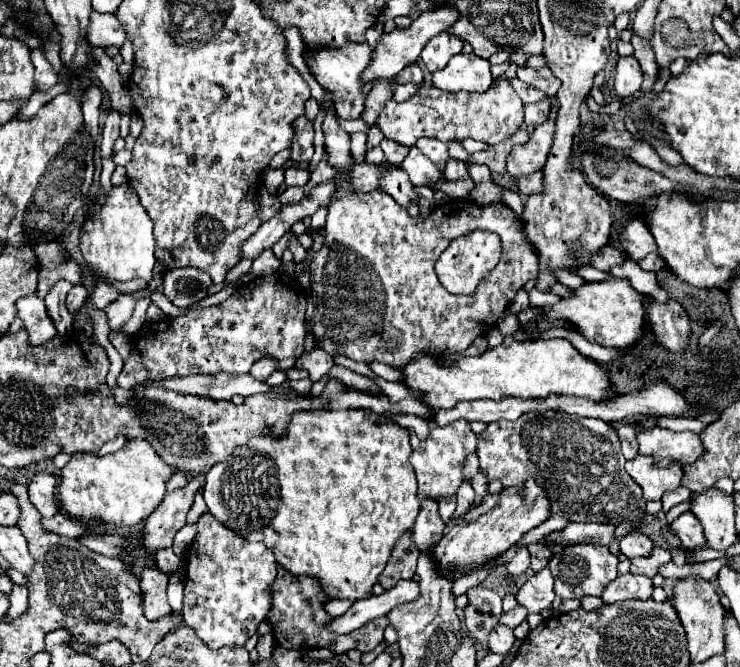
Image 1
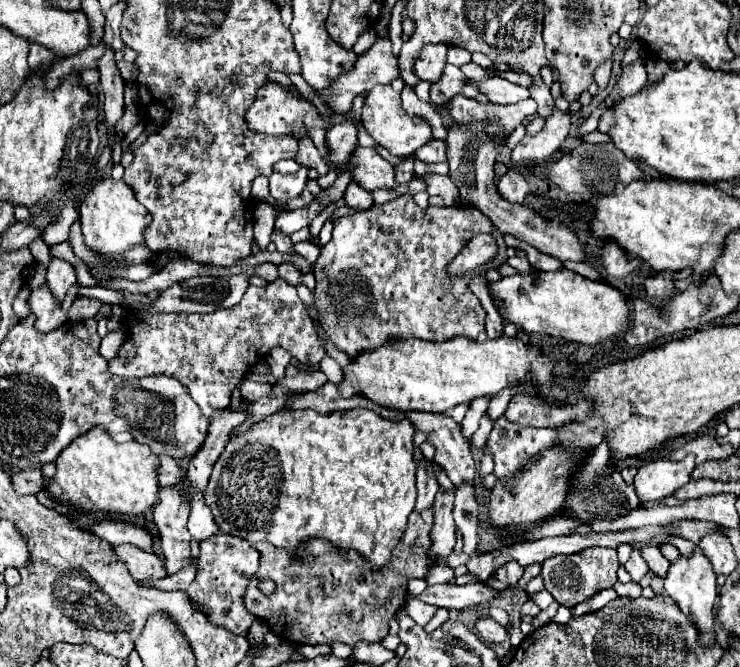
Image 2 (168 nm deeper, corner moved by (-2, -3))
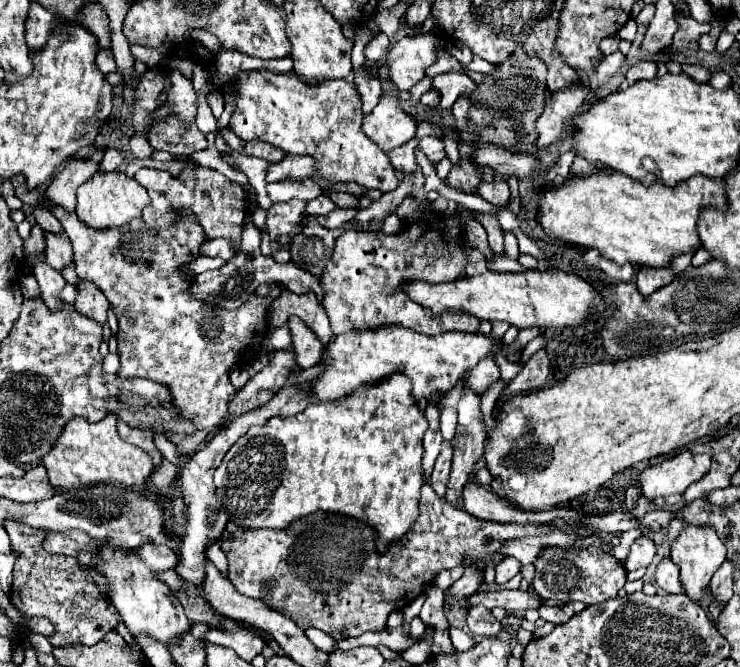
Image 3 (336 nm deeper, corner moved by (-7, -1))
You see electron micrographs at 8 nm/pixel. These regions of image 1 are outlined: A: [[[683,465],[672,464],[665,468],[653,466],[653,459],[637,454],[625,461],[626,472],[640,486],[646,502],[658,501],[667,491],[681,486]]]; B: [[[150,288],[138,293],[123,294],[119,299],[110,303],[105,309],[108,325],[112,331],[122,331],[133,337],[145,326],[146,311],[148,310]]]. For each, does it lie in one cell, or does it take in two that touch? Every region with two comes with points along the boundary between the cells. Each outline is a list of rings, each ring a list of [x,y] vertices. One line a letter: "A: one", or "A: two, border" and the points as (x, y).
A: one
B: two, border (148, 298), (145, 296), (135, 303), (131, 316), (121, 330)

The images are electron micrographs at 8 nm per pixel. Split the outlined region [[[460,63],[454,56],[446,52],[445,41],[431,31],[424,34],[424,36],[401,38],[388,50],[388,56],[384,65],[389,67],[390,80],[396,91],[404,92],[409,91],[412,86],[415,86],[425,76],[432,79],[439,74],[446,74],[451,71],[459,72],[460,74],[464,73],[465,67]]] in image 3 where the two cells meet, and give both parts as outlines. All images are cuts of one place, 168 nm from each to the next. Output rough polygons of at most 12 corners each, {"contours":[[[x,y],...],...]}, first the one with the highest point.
{"contours":[[[433,31],[401,38],[384,65],[397,92],[409,91],[446,50]],[[446,50],[437,54],[437,62],[425,70],[435,78],[447,72],[464,73],[465,67]]]}

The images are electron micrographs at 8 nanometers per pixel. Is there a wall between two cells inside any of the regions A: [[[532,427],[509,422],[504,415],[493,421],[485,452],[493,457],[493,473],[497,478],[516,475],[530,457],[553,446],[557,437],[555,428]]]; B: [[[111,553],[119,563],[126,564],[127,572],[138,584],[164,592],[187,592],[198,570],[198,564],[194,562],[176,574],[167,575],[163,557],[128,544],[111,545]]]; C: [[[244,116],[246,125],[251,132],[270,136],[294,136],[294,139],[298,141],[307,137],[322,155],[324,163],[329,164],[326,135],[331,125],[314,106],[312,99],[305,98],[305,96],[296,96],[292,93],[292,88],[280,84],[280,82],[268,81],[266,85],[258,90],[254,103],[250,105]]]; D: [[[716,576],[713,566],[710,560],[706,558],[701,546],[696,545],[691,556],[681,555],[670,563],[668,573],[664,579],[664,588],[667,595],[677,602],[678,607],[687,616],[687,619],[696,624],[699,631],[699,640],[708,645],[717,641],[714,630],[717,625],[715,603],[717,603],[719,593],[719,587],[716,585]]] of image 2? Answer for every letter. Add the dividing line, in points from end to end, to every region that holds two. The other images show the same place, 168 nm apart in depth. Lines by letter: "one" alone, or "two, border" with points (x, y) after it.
A: one
B: two, border (167, 575), (160, 578), (137, 581)
C: one
D: one

